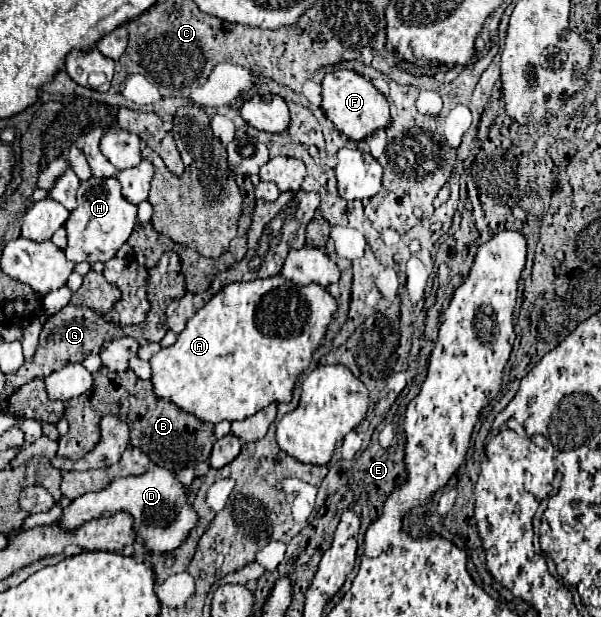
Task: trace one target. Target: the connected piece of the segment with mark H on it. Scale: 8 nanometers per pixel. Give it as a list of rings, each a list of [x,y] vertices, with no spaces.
[[[91,177],[83,181],[77,191],[77,209],[71,211],[65,227],[67,227],[67,259],[73,263],[95,263],[109,261],[121,249],[121,245],[133,233],[137,223],[137,205],[129,203],[121,195],[121,183],[117,177]]]

